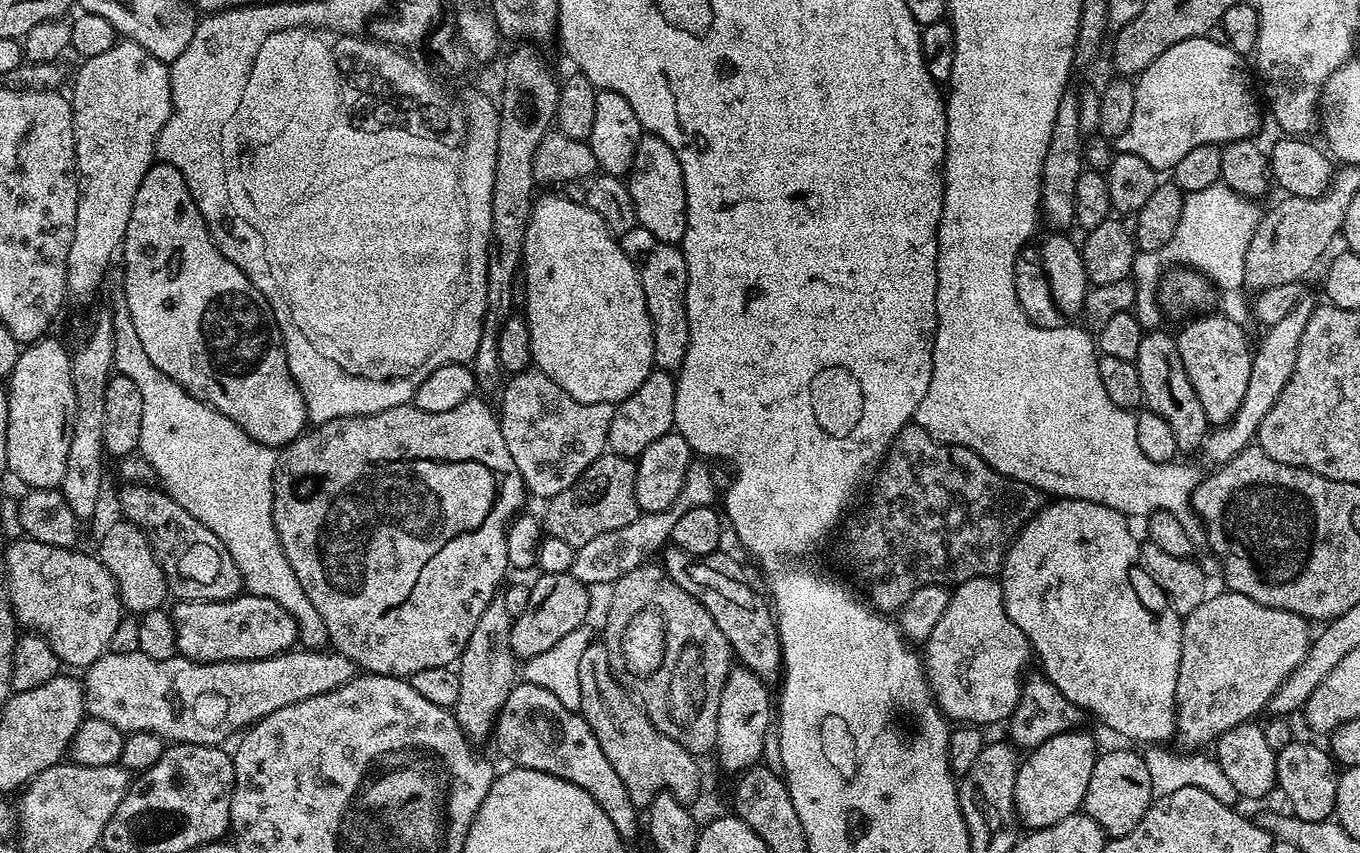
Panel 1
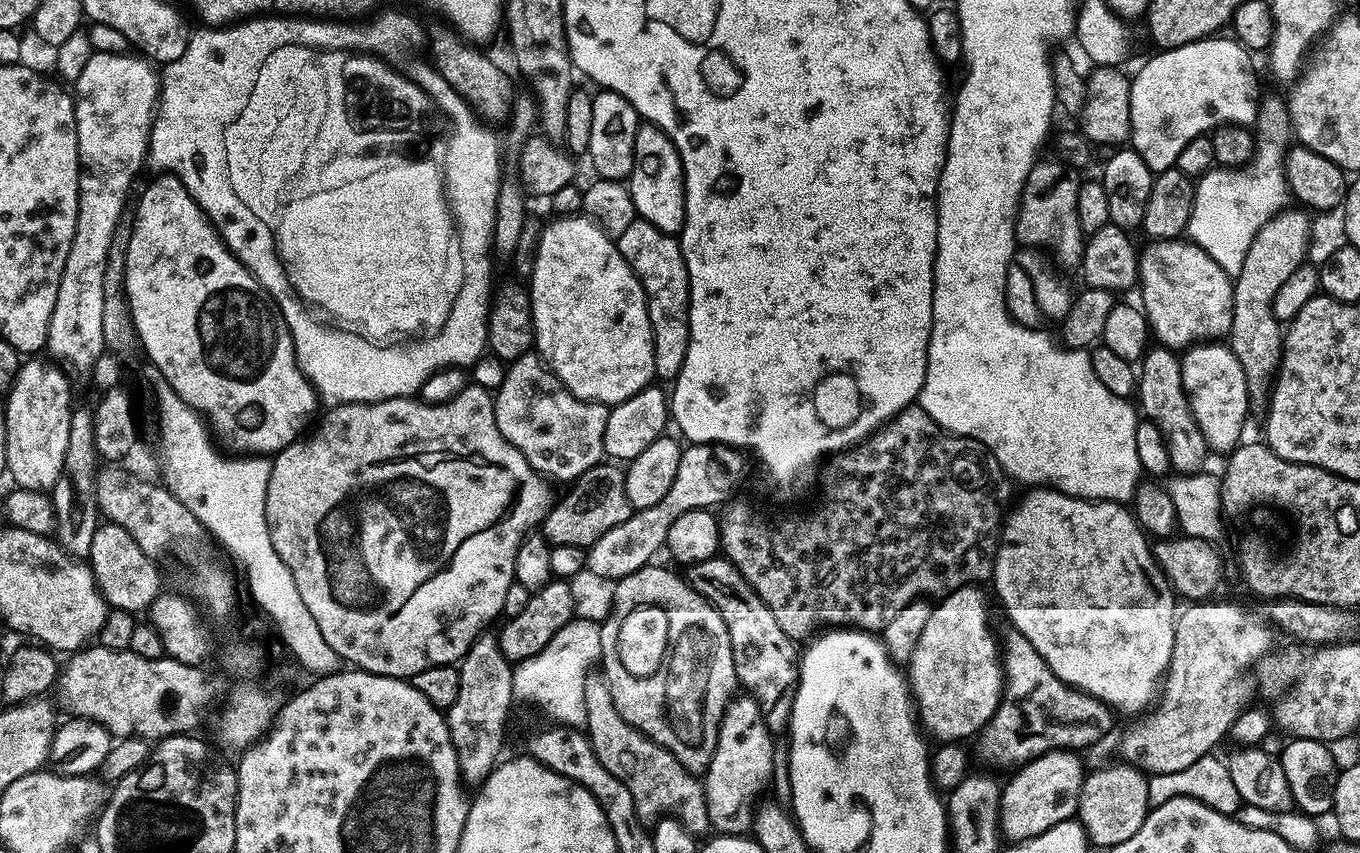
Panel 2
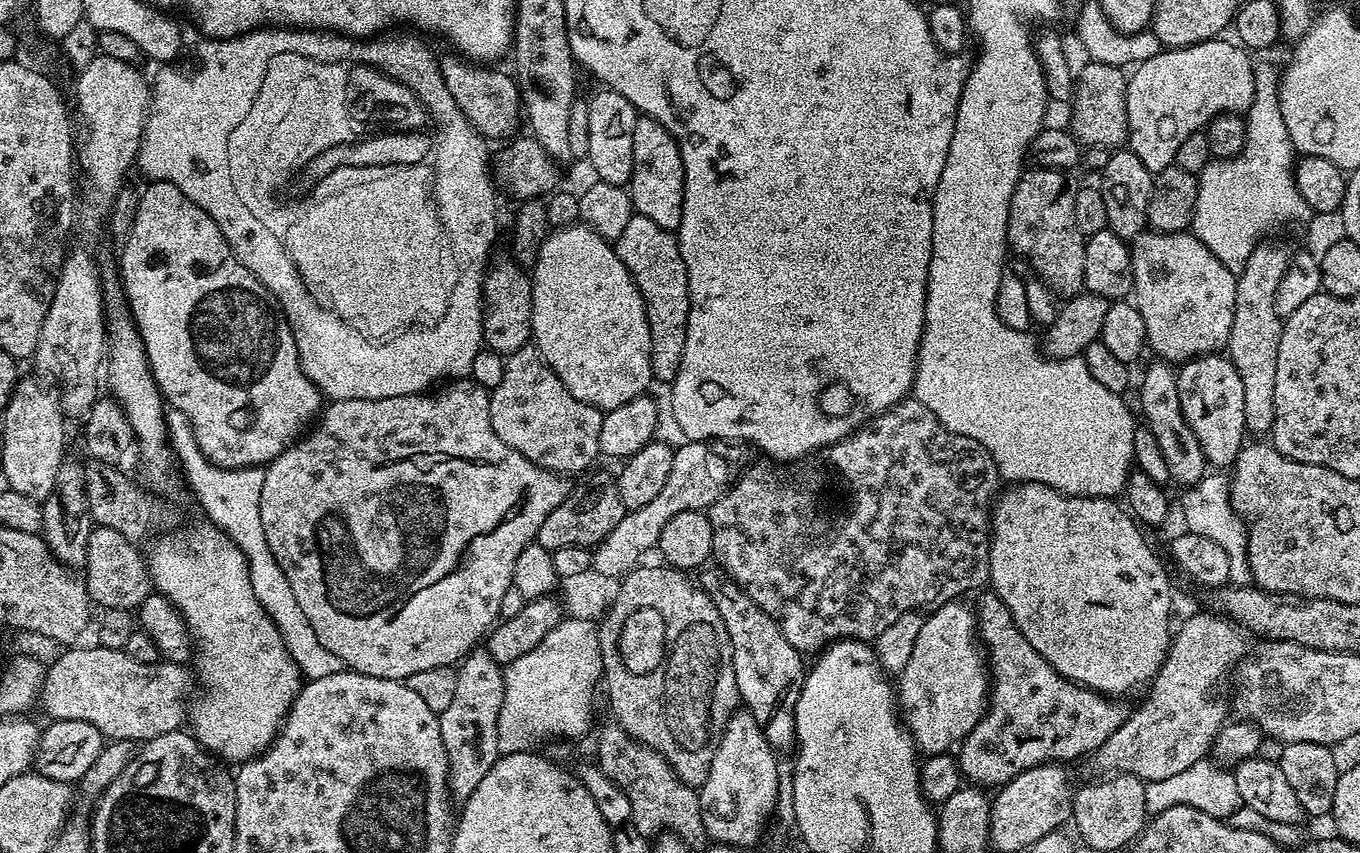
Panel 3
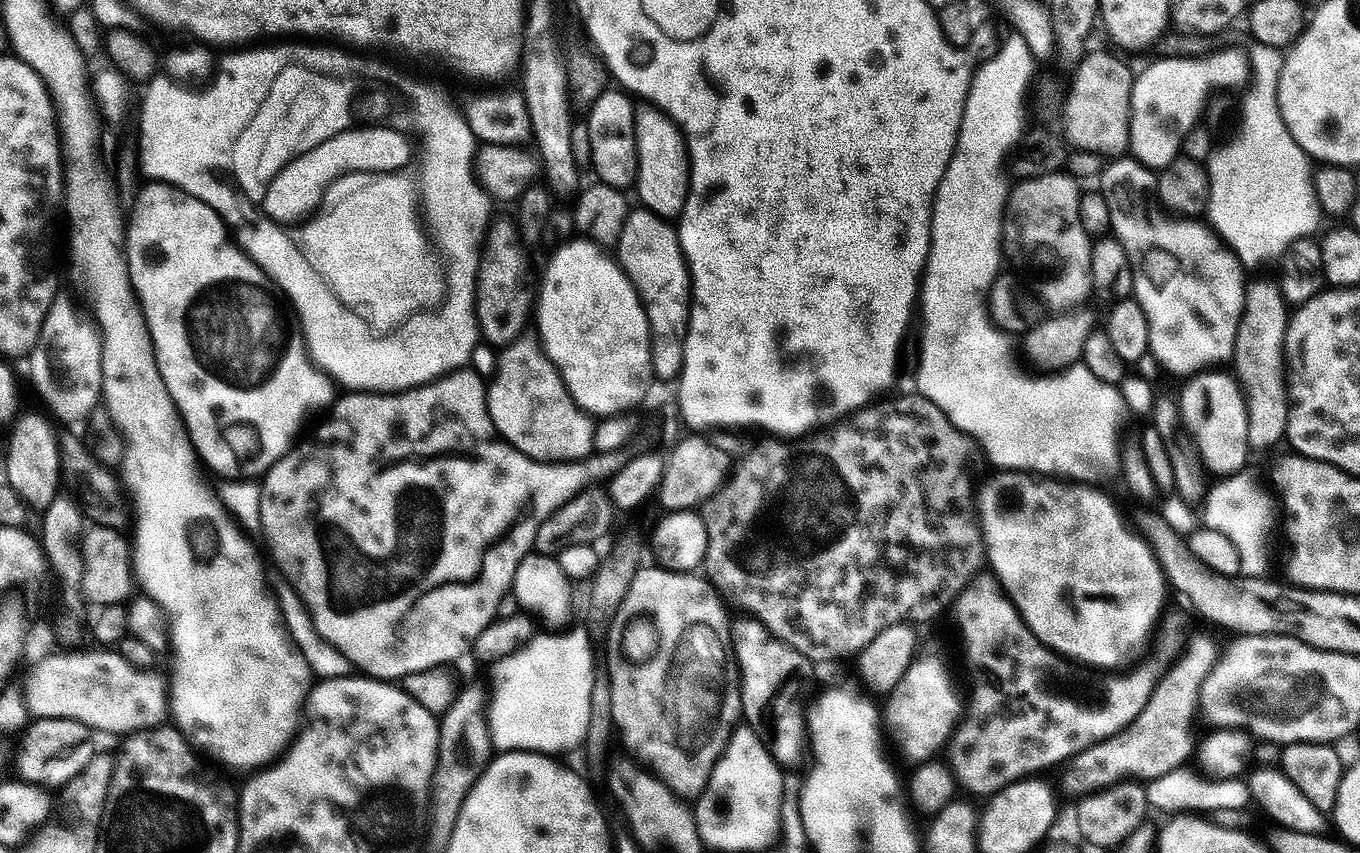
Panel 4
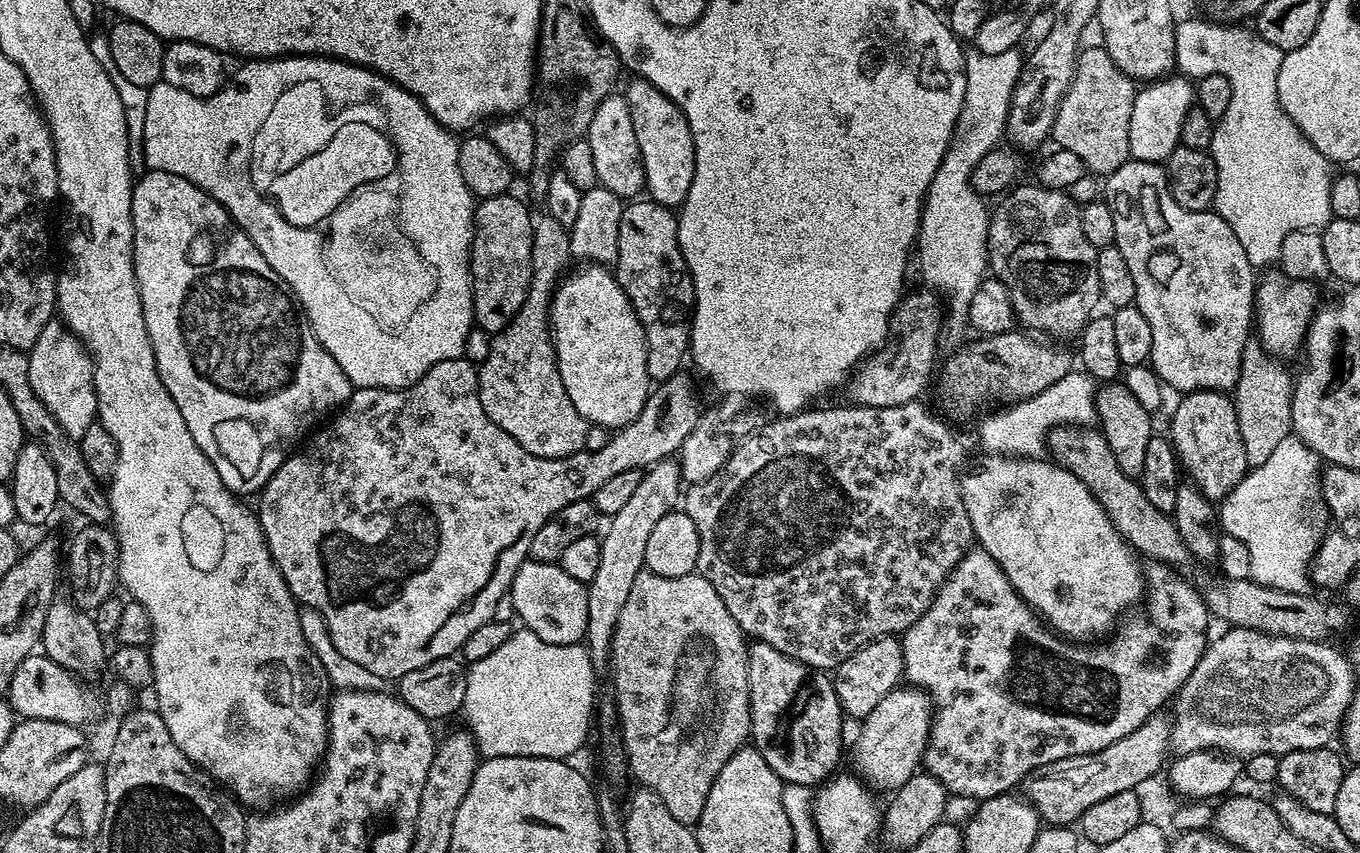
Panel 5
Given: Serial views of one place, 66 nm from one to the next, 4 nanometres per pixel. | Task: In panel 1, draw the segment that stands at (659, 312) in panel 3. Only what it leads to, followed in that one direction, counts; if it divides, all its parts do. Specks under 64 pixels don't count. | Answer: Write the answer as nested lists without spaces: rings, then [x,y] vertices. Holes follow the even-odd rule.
[[[642,227],[631,228],[625,236],[619,237],[620,249],[630,258],[636,268],[638,278],[642,282],[642,290],[646,294],[646,306],[652,323],[652,363],[659,371],[679,373],[682,362],[690,346],[690,322],[686,314],[686,286],[688,271],[684,261],[684,253],[677,245],[662,242],[662,238],[654,238],[650,230]]]

